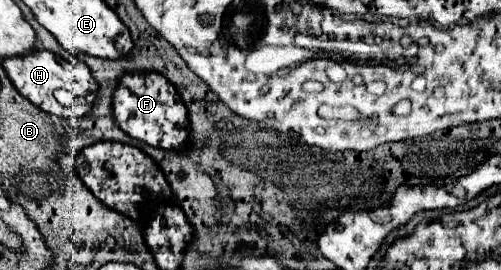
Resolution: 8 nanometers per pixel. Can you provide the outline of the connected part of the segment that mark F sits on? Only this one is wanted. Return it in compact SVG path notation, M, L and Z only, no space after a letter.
M129 72L117 80L117 88L113 90L113 118L115 124L129 136L135 136L155 148L183 148L189 132L185 104L181 104L177 88L157 72Z

